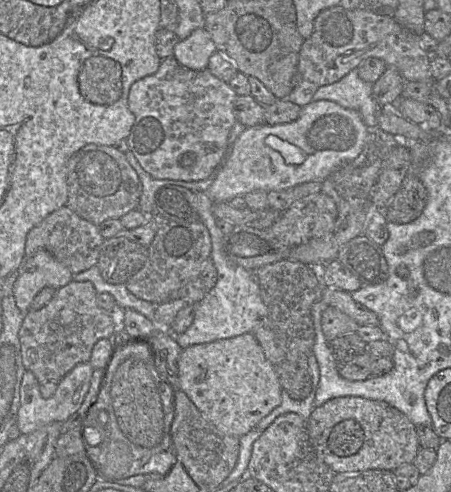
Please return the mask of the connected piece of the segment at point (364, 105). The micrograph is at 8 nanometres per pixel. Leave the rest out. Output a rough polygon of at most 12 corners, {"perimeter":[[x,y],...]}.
{"perimeter":[[356,68],[339,81],[318,87],[312,102],[328,100],[355,110],[376,130],[382,106],[373,84]]}

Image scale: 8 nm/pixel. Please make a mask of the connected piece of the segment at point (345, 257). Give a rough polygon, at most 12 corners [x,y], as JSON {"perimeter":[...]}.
{"perimeter":[[364,233],[337,260],[362,286],[384,283],[381,246]]}

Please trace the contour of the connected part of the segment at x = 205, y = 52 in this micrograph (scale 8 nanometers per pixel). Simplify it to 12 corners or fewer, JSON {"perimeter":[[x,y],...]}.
{"perimeter":[[201,27],[175,45],[188,69],[204,70],[216,46]]}

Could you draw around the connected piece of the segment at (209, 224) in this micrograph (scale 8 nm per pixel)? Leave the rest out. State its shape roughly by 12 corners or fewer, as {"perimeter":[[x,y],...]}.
{"perimeter":[[194,192],[218,279],[181,349],[253,333],[268,308],[254,271],[228,261],[213,201]]}

